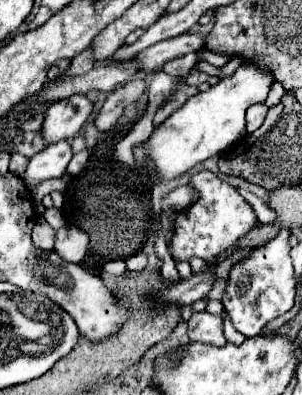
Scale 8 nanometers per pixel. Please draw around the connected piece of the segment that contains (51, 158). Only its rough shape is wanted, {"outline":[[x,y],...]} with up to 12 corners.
{"outline":[[52,143],[30,159],[23,181],[33,190],[66,173],[72,151]]}

